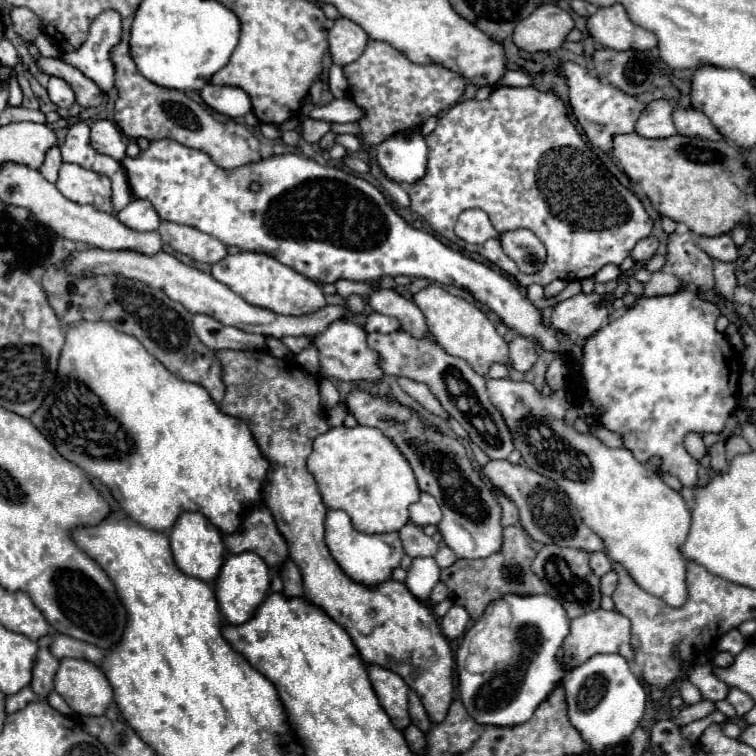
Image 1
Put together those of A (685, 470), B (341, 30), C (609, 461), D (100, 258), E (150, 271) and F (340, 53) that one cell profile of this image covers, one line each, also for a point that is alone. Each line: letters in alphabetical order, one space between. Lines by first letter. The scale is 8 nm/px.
A
B F
C
D E

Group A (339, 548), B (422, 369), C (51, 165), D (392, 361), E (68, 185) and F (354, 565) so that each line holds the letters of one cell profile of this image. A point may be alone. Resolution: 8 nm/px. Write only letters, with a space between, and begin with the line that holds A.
A F
B D
C
E

